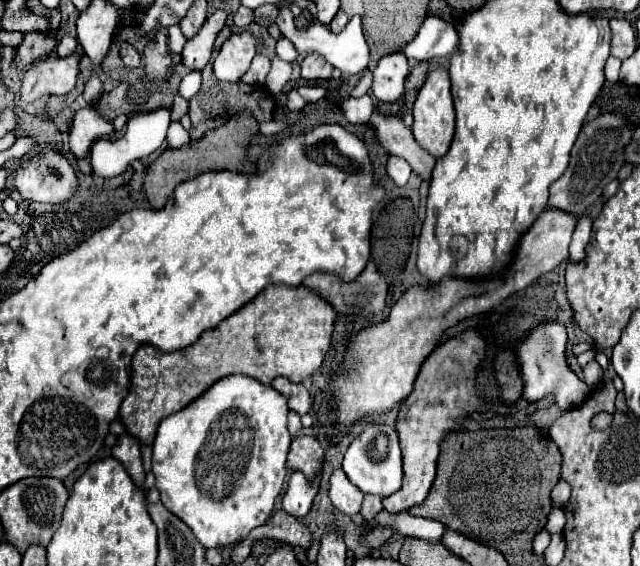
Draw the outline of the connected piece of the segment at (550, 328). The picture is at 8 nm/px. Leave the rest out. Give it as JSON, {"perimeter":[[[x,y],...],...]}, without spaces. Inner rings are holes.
{"perimeter":[[[557,320],[545,322],[543,328],[533,328],[515,346],[519,376],[523,380],[523,394],[521,394],[523,402],[537,404],[545,398],[551,398],[555,406],[559,406],[561,410],[567,412],[567,410],[583,404],[583,400],[587,400],[587,396],[591,394],[591,388],[583,380],[579,380],[573,374],[573,370],[569,368],[565,348],[567,348],[567,330],[565,330],[565,324],[557,322]]]}

